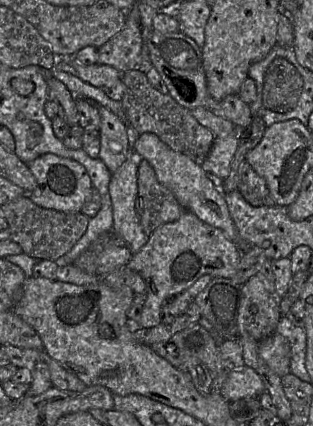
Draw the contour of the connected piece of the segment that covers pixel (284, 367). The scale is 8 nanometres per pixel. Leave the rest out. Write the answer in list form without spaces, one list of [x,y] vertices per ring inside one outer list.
[[[274,331],[259,341],[258,354],[279,377],[290,372],[290,344],[282,334]]]

